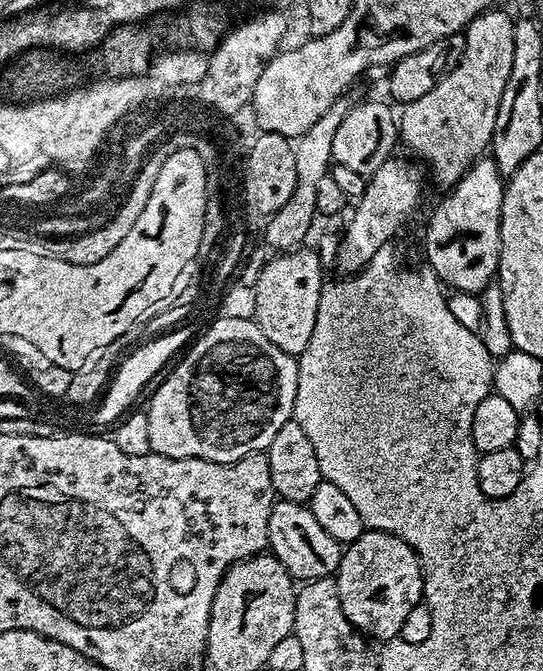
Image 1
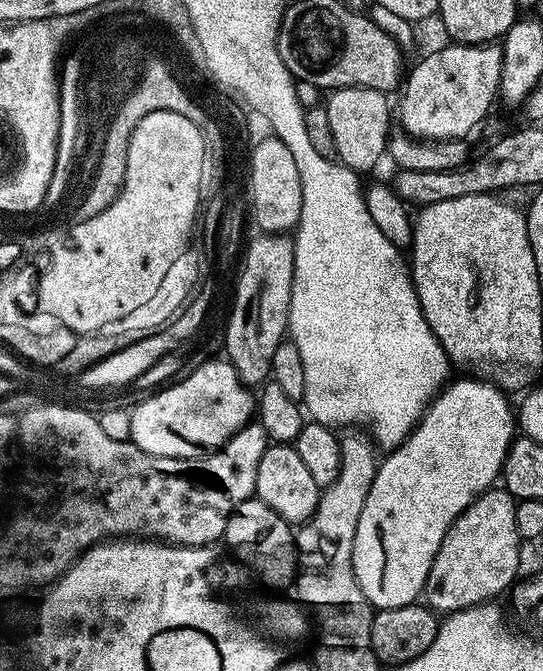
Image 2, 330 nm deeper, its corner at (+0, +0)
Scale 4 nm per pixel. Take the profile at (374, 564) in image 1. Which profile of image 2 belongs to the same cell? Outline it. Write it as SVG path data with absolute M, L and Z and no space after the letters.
M453 379L428 405L404 443L391 449L385 455L388 457L379 461L370 494L366 494L366 506L362 506L352 543L352 565L354 578L373 609L397 608L421 599L442 538L446 538L452 523L464 513L466 506L470 506L473 498L497 483L508 447L517 435L518 425L513 405L508 405L509 397L487 380L463 379Z

